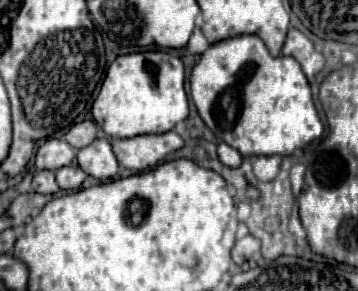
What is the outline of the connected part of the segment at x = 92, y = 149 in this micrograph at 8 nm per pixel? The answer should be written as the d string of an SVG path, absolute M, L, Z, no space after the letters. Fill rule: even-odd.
M97 138L87 148L81 148L77 152L77 162L83 168L83 172L87 172L97 180L109 180L119 170L111 144L105 138Z

